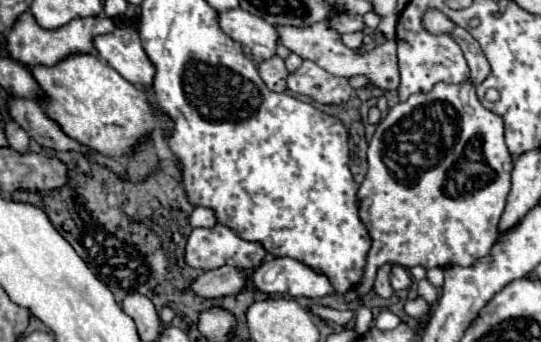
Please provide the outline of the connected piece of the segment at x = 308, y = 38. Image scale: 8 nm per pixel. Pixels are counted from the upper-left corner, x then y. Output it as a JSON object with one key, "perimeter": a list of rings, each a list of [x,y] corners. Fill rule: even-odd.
{"perimeter":[[[329,19],[315,23],[311,27],[305,27],[305,29],[277,27],[277,31],[279,31],[279,43],[281,45],[285,45],[287,49],[291,49],[295,55],[299,55],[303,59],[315,61],[319,67],[323,67],[331,75],[337,75],[337,77],[363,75],[363,77],[369,79],[371,85],[375,85],[383,91],[391,91],[391,89],[399,87],[399,67],[397,67],[397,47],[395,47],[395,43],[377,45],[371,51],[357,53],[357,51],[353,51],[353,49],[349,49],[341,43],[341,35],[335,29],[329,27]]]}

